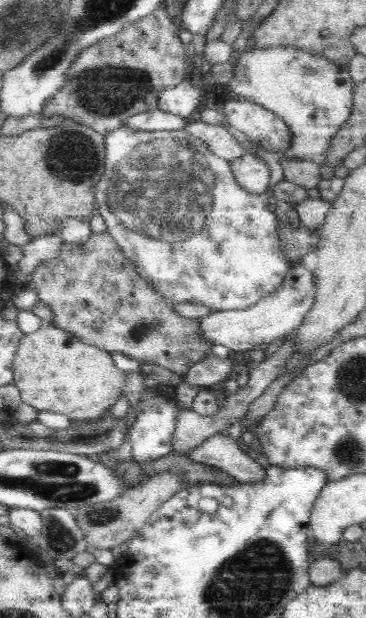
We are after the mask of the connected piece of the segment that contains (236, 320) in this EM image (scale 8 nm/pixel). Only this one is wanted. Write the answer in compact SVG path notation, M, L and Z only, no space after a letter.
M301 263L292 264L283 282L280 282L279 288L273 294L261 298L257 304L239 310L213 311L201 317L199 319L201 337L203 341L209 341L211 346L223 344L235 351L265 346L273 340L280 339L283 334L292 333L295 328L303 324L314 304L316 293L315 275Z

